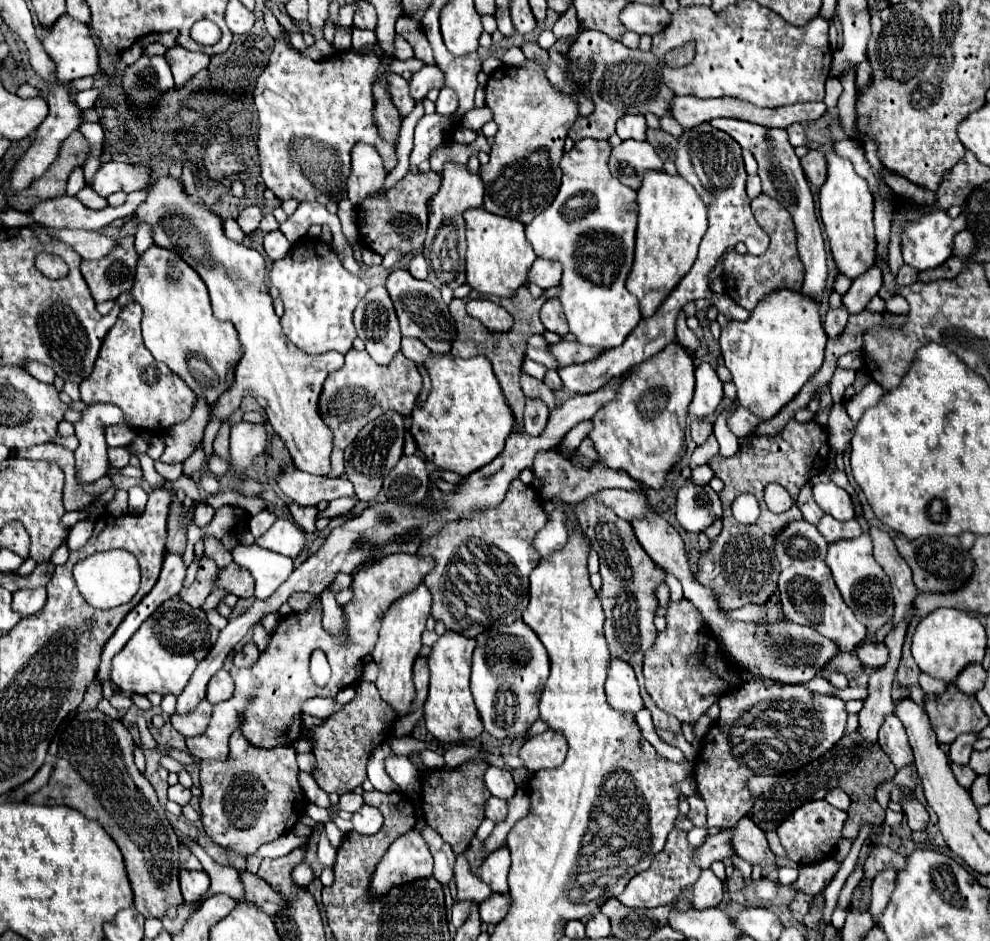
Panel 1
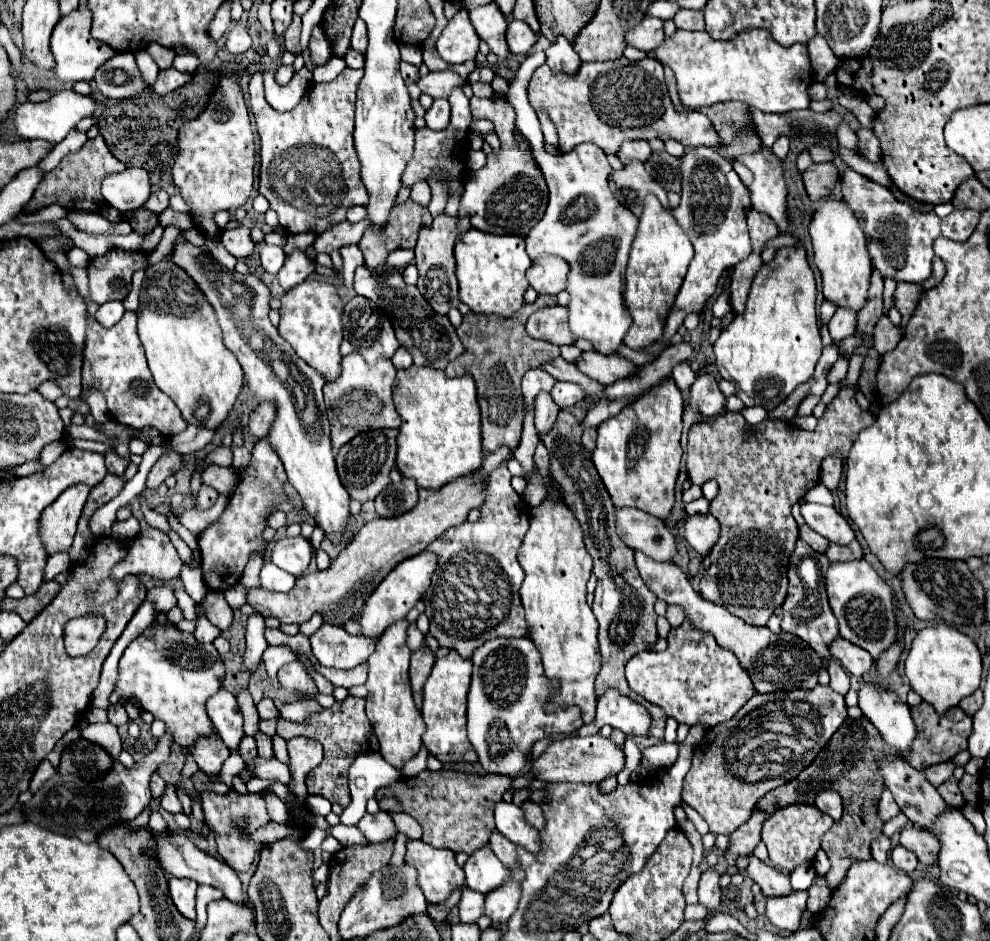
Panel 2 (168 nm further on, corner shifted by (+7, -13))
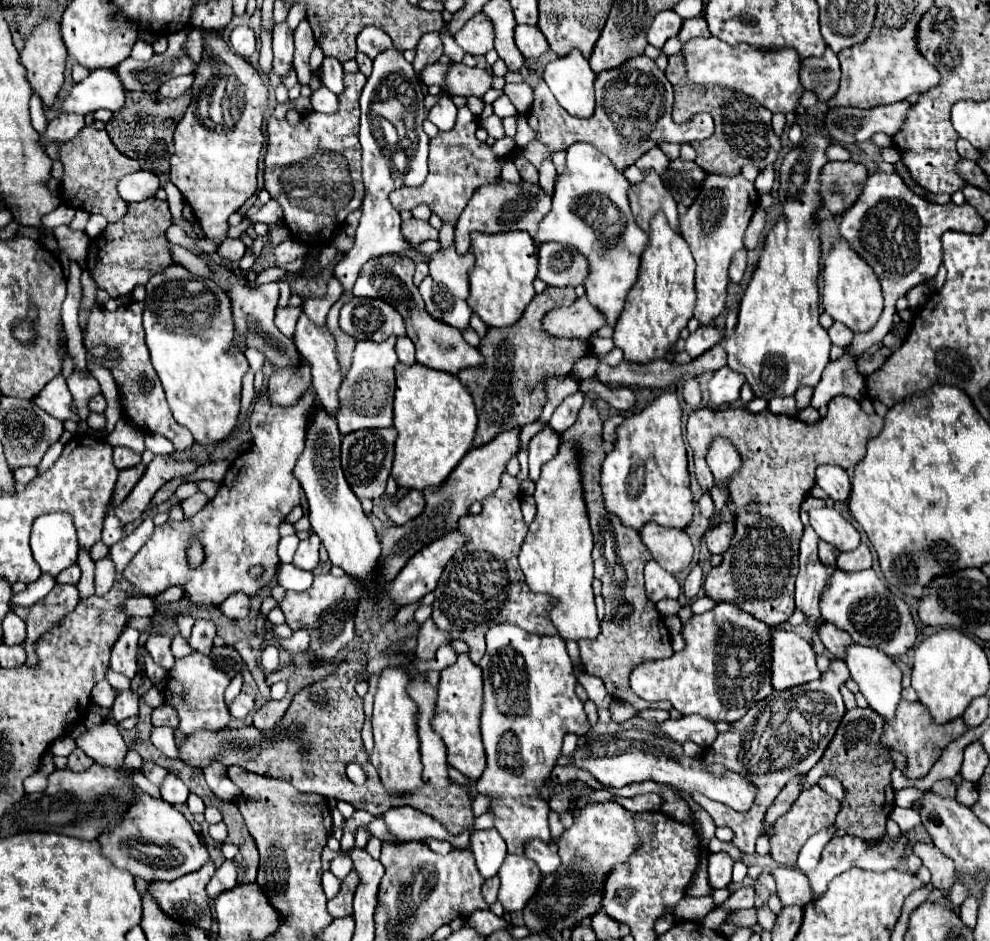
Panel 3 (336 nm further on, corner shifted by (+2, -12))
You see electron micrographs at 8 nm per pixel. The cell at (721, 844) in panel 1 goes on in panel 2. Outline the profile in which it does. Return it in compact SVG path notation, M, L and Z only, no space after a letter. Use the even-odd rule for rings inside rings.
M753 812L749 822L745 822L729 836L729 846L723 858L731 868L735 868L739 856L749 856L749 852L753 852L753 848L761 842L761 826L765 818L765 812Z

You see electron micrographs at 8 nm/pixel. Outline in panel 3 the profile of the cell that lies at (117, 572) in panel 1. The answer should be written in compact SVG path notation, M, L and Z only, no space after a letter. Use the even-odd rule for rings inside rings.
M306 391L292 407L276 407L266 393L260 393L250 415L252 445L230 465L216 497L194 517L184 521L168 519L156 527L150 541L124 569L123 577L146 597L154 597L168 587L182 587L194 605L214 607L236 591L256 595L264 589L276 577L280 565L276 553L280 541L278 525L300 505L300 483L294 477L294 465L304 451L306 427L314 407L316 397L312 391ZM192 539L198 539L204 549L204 561L198 567L188 565L186 553ZM252 565L264 567L262 577L252 579L248 575Z

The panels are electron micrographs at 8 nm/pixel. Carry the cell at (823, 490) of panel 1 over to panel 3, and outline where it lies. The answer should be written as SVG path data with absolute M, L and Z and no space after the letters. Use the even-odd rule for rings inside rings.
M830 507L810 509L810 527L818 537L838 551L854 551L860 545L860 533L838 511Z

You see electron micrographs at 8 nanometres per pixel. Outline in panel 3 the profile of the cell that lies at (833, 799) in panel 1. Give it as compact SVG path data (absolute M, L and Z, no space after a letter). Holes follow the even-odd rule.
M822 777L822 779L818 781L818 785L820 785L828 795L834 795L836 799L842 799L842 795L844 795L844 787L842 787L842 783L840 783L836 777Z

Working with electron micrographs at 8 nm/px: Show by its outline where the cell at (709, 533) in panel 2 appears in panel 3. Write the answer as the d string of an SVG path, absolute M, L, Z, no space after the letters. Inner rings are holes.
M720 523L714 531L706 533L706 545L710 553L724 553L730 547L730 539L734 535L734 523Z

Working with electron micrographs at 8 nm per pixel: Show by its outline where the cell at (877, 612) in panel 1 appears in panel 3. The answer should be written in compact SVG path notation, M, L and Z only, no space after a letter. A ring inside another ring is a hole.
M836 569L822 591L820 613L824 621L830 621L836 627L844 629L854 643L876 647L890 657L904 655L918 637L918 629L908 605L898 595L890 593L874 569L866 569L862 573L846 573Z

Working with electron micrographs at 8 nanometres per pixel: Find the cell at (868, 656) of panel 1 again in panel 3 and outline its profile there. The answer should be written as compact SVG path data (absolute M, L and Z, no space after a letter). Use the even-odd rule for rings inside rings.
M820 623L820 627L818 627L818 637L820 637L820 641L822 641L822 645L834 655L834 657L844 657L844 649L846 649L846 645L850 645L852 643L852 639L850 639L850 635L846 635L846 631L842 631L842 629L838 629L838 627L834 627L834 623Z

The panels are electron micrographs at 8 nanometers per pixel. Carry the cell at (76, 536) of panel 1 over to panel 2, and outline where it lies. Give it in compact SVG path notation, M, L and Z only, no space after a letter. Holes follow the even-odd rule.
M61 552L61 554L53 554L49 560L47 560L47 566L45 566L45 580L53 580L59 572L67 572L71 568L71 556L69 552Z

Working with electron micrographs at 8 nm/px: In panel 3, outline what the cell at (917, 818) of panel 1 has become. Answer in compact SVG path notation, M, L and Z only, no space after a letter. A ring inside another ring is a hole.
M916 843L912 849L922 859L922 863L930 869L934 887L940 891L950 891L952 885L956 883L954 863L950 863L950 859L946 859L946 855L942 855L934 845Z

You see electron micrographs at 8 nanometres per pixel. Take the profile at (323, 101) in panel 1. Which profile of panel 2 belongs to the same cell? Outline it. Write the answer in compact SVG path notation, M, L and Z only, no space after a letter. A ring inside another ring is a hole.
M345 68L333 82L313 84L301 102L289 110L279 112L269 106L263 94L263 74L257 72L249 82L249 104L255 114L257 134L261 138L261 176L259 176L259 194L265 196L271 208L279 216L279 224L291 232L313 230L317 234L333 228L345 220L345 212L351 206L365 206L369 202L369 192L361 180L361 162L357 158L354 144L355 92L363 78L363 70Z

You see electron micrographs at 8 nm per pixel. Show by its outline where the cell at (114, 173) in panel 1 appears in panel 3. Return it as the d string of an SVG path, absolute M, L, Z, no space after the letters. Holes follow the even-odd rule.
M136 171L120 179L118 183L118 193L124 201L134 203L134 201L144 201L148 197L154 197L156 191L160 189L160 181L154 173L150 171Z

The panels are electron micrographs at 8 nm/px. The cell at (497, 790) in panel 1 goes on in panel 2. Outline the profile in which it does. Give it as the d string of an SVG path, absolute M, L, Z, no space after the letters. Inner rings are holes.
M513 802L495 804L495 824L501 834L505 834L515 844L529 848L529 852L539 852L539 834L523 818L523 812Z

